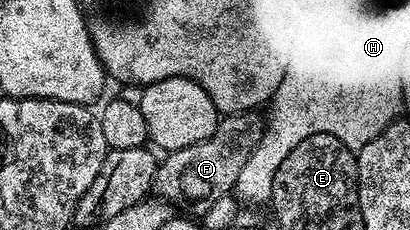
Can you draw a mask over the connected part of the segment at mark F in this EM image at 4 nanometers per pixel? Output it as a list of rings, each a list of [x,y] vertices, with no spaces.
[[[225,117],[206,140],[171,151],[165,157],[168,159],[157,165],[151,193],[176,208],[187,202],[208,204],[217,198],[229,197],[235,191],[238,174],[246,168],[246,162],[258,141],[258,129],[248,118],[251,117]]]

